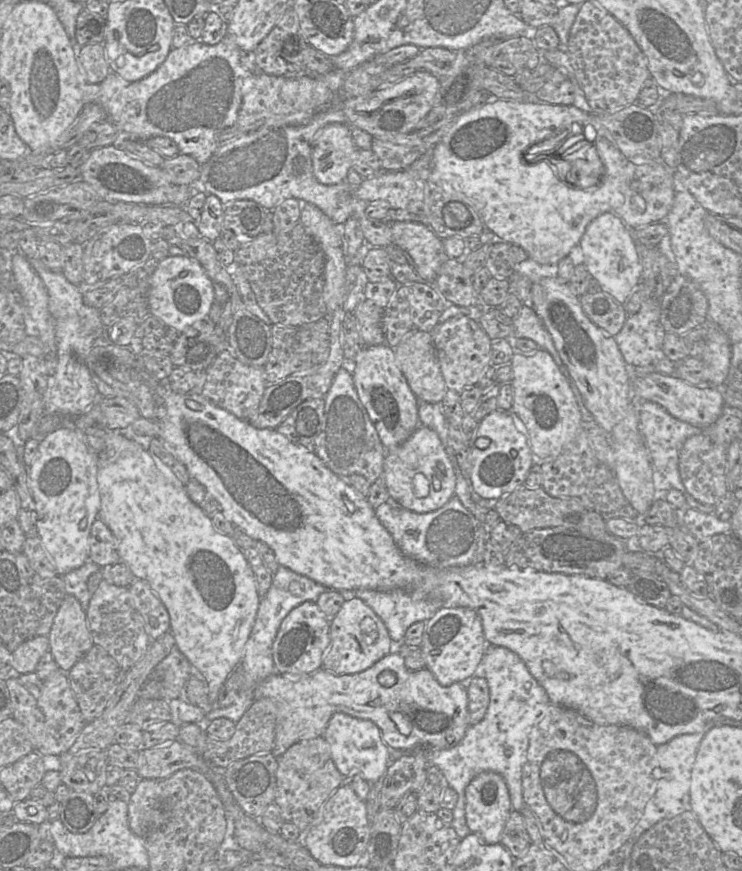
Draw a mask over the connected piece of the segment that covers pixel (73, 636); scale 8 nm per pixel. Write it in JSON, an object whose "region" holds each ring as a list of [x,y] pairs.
{"region":[[[74,596],[64,597],[47,637],[48,651],[65,673],[94,645],[86,614]]]}

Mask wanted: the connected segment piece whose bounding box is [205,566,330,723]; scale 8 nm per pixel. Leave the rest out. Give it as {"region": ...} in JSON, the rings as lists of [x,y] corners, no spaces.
{"region":[[[279,566],[273,575],[273,580],[267,593],[260,599],[256,618],[245,644],[241,667],[244,670],[245,678],[239,692],[237,700],[228,707],[215,706],[205,714],[205,721],[215,718],[228,718],[237,723],[243,714],[249,709],[256,699],[256,689],[258,685],[277,673],[273,656],[272,645],[281,622],[287,614],[296,606],[306,601],[316,602],[319,595],[330,588],[304,576],[298,574],[284,566]]]}

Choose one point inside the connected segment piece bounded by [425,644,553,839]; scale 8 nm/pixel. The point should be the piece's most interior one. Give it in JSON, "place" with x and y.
{"place":[499,742]}

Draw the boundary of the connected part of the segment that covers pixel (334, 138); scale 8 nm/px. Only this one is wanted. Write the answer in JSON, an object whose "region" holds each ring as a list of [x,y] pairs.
{"region":[[[330,123],[319,129],[312,149],[312,168],[317,180],[325,185],[346,181],[357,150],[349,125]]]}

